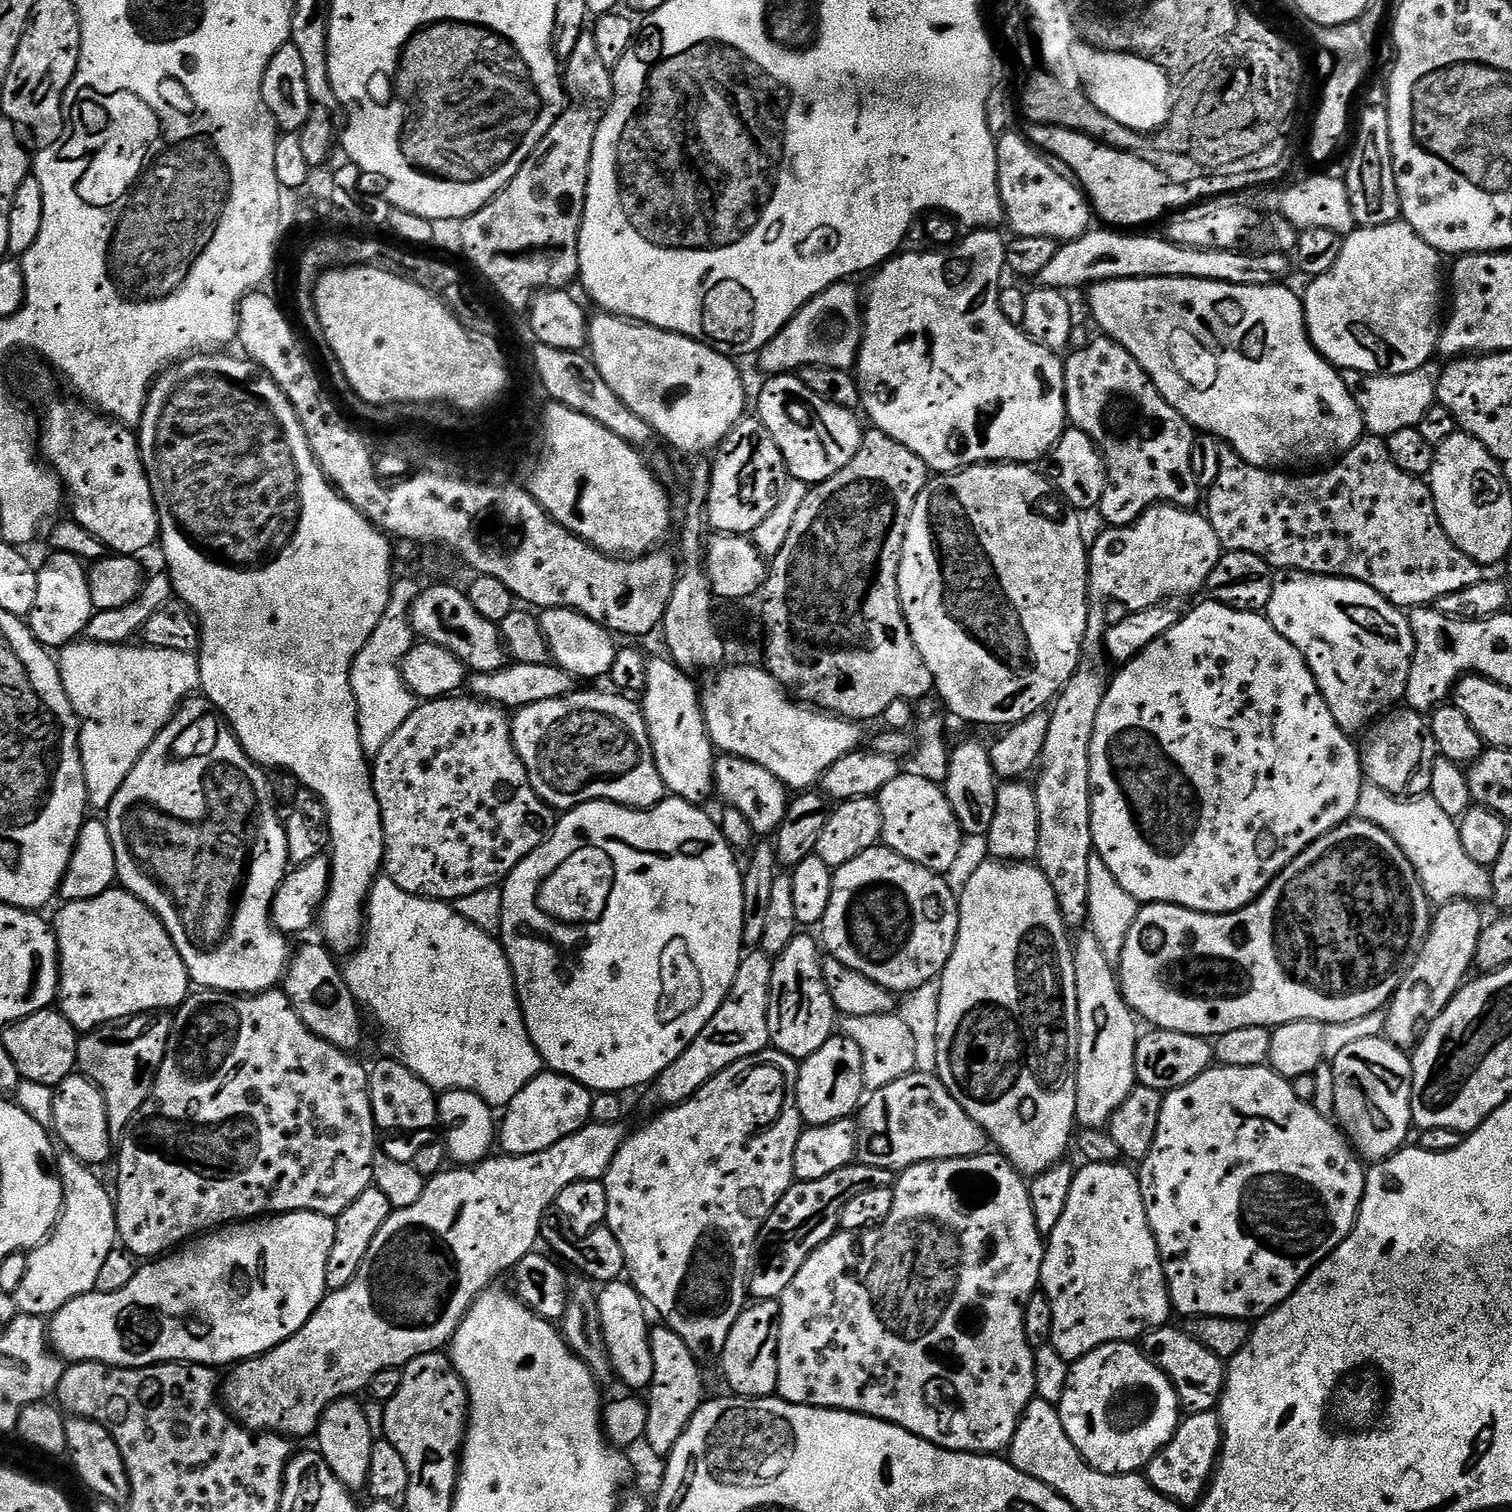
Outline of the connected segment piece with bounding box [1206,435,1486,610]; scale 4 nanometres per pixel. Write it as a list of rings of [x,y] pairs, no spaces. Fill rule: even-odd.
[[[1369,435],[1367,438],[1360,439],[1349,452],[1345,452],[1333,464],[1336,464],[1333,468],[1328,468],[1325,472],[1318,473],[1317,476],[1287,476],[1289,473],[1284,470],[1254,466],[1241,458],[1231,446],[1225,447],[1222,451],[1222,466],[1218,470],[1218,482],[1206,492],[1206,504],[1208,500],[1206,515],[1208,521],[1214,526],[1214,534],[1218,534],[1221,549],[1224,552],[1249,552],[1260,556],[1274,570],[1288,568],[1284,570],[1311,572],[1314,576],[1338,576],[1345,580],[1357,580],[1370,586],[1378,594],[1382,594],[1382,598],[1386,598],[1401,610],[1435,605],[1438,598],[1442,598],[1446,594],[1454,594],[1458,590],[1466,590],[1486,578],[1486,572],[1482,565],[1474,562],[1466,554],[1462,554],[1462,550],[1458,550],[1458,546],[1454,546],[1454,542],[1450,542],[1440,521],[1431,487],[1421,477],[1403,472],[1390,458],[1387,443],[1381,437]]]

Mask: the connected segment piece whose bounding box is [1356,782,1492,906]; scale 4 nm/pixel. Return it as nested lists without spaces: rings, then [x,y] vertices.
[[[1365,782],[1360,788],[1360,797],[1356,807],[1356,816],[1361,820],[1370,822],[1388,834],[1410,858],[1410,862],[1416,871],[1416,877],[1422,882],[1424,893],[1427,894],[1429,901],[1433,905],[1439,906],[1449,904],[1452,900],[1474,900],[1477,902],[1487,901],[1492,894],[1492,874],[1483,864],[1475,864],[1470,855],[1466,854],[1466,849],[1462,846],[1460,837],[1460,825],[1438,802],[1431,798],[1401,798],[1399,795],[1392,795],[1377,785]]]

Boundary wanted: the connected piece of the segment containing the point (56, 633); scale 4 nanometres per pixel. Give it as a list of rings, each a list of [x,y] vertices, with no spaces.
[[[53,551],[52,557],[38,568],[38,598],[34,610],[26,617],[34,638],[49,650],[59,650],[79,641],[87,633],[94,609],[88,585],[88,568],[85,561],[74,554]]]

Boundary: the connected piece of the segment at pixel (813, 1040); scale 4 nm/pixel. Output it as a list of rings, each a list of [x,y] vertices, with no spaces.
[[[797,934],[772,965],[772,981],[768,987],[768,1039],[775,1051],[797,1062],[822,1047],[833,1036],[836,1020],[838,1024],[836,1007],[822,978],[821,959],[822,948],[817,937],[815,940],[812,936]]]

